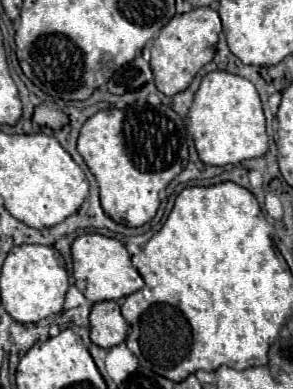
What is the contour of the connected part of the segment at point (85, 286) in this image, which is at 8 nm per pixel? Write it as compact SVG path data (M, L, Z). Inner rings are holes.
M102 234L78 236L72 244L72 258L74 258L72 274L76 280L74 284L92 304L104 302L104 300L120 300L144 288L144 280L138 274L138 270L132 266L128 250L116 238L108 238Z

